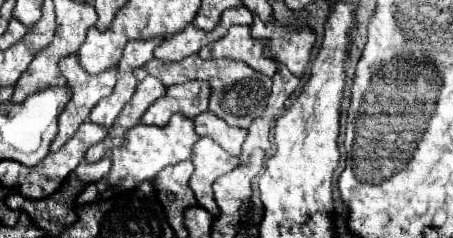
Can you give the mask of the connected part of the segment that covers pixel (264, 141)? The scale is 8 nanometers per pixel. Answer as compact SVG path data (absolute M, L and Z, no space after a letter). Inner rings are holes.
M256 118L256 120L252 122L248 140L246 140L246 144L242 146L242 152L238 154L238 162L240 162L242 166L250 160L250 156L252 156L252 152L254 152L256 148L262 148L266 154L270 152L270 136L268 136L268 134L270 134L272 122L274 122L274 120L260 120L260 118Z

